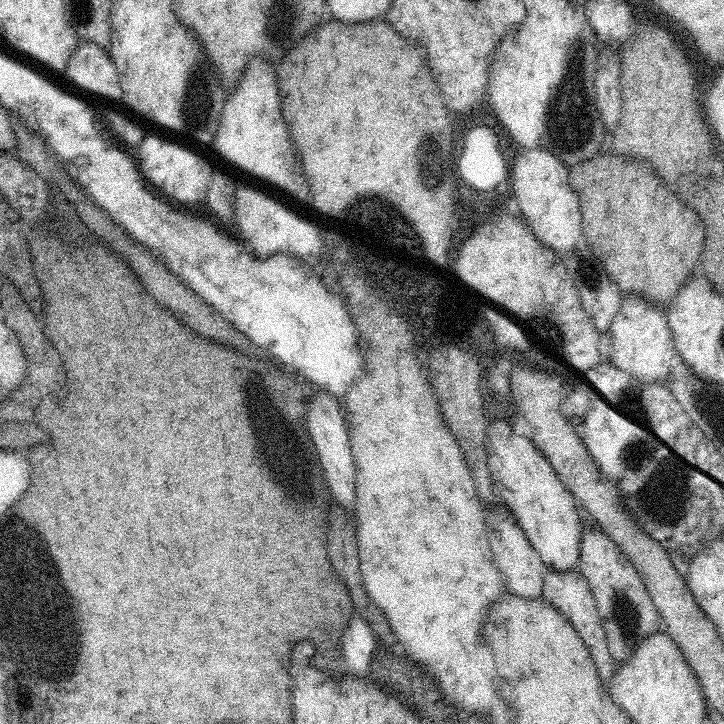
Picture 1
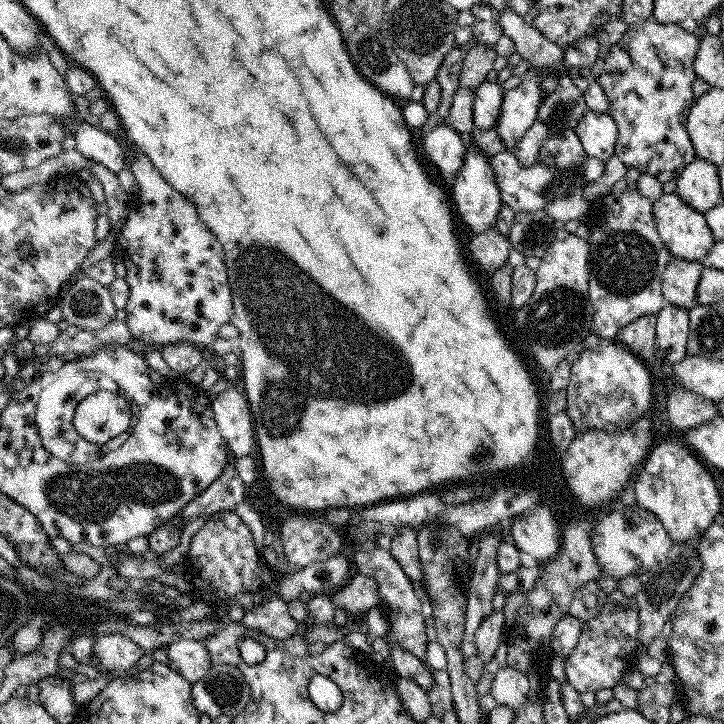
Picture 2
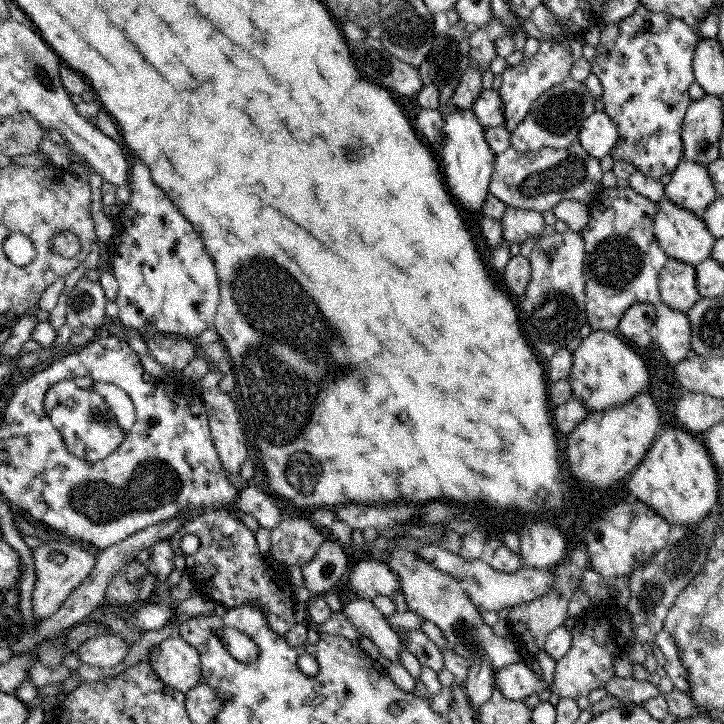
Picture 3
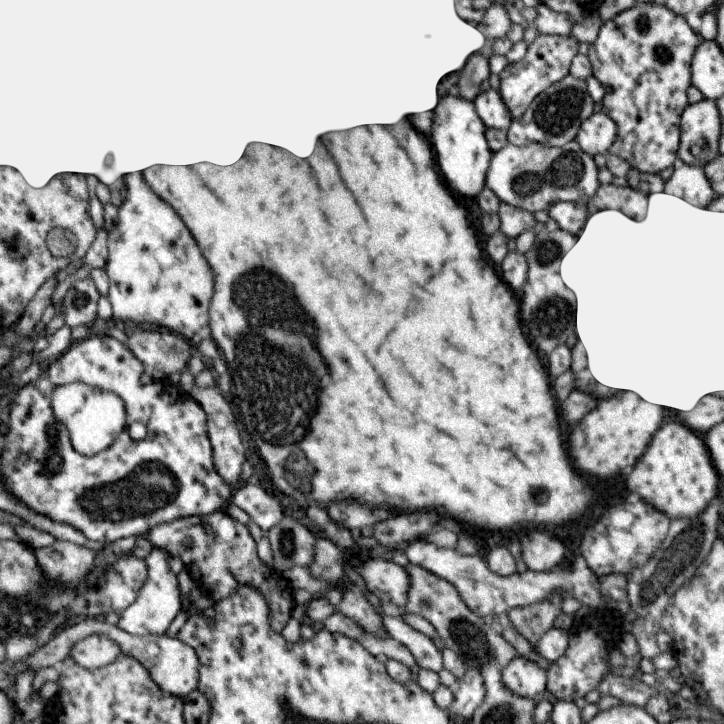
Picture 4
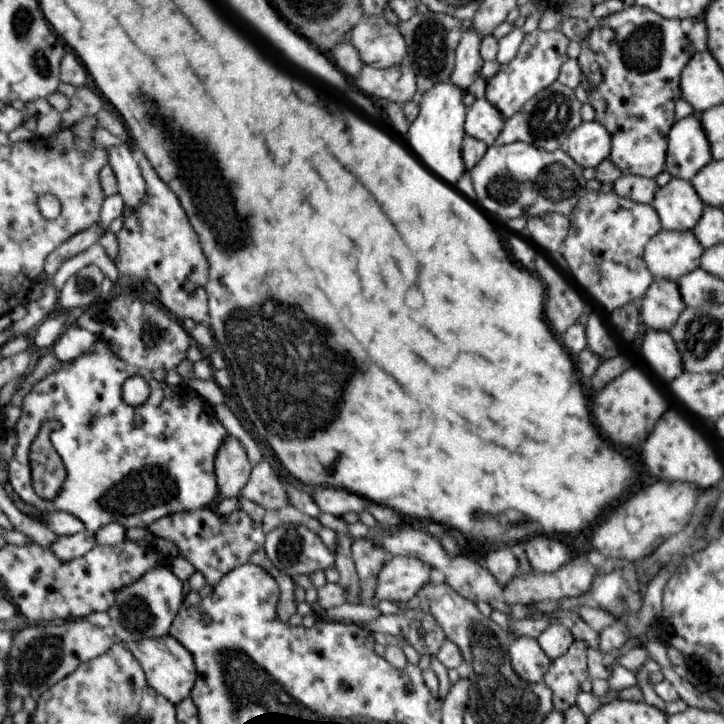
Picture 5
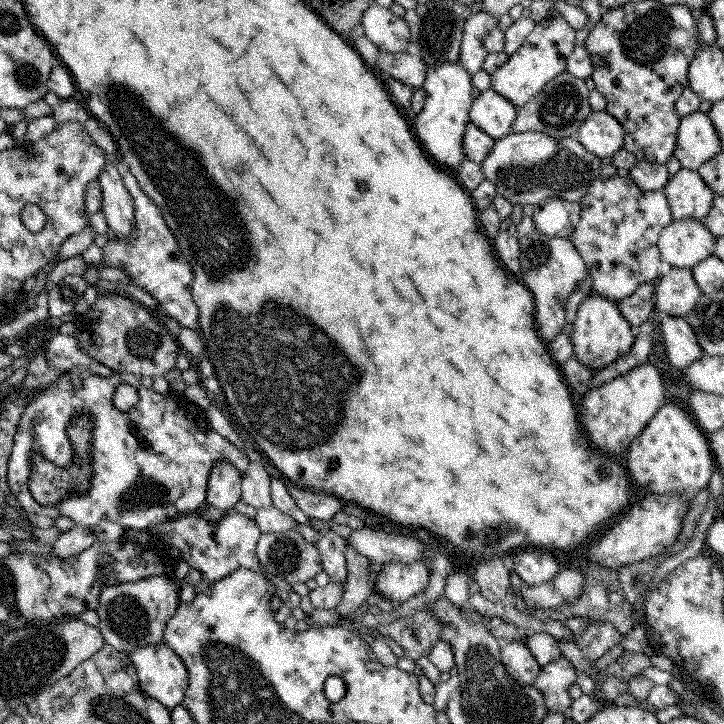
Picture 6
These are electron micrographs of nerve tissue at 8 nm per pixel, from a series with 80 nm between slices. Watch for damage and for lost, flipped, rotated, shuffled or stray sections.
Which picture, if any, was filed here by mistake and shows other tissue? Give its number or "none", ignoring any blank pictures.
1

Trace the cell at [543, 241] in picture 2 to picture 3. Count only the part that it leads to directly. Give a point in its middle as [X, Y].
[518, 225]

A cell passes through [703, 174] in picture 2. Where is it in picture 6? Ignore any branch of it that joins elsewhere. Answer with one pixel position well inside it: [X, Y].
[691, 200]

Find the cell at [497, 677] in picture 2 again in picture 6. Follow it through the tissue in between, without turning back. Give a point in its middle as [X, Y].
[522, 666]

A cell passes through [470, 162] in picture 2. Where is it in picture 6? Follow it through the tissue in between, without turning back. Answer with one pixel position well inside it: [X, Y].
[442, 123]

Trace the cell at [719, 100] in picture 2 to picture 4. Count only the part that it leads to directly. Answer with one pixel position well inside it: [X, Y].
[701, 141]

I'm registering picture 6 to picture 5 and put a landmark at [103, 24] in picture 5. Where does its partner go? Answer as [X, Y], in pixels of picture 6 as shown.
[91, 37]

